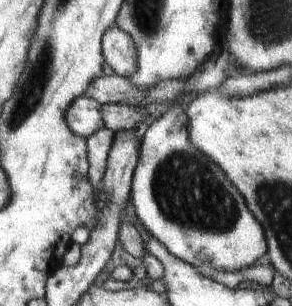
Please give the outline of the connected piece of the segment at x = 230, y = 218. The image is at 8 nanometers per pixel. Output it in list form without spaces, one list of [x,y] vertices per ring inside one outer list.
[[[173,103],[173,107],[145,131],[139,146],[139,161],[134,169],[129,200],[147,233],[182,262],[194,267],[207,262],[217,270],[237,272],[265,260],[267,242],[261,224],[247,209],[243,197],[219,165],[191,143],[189,119],[179,103]]]

